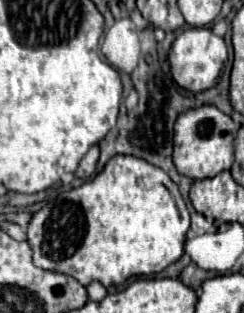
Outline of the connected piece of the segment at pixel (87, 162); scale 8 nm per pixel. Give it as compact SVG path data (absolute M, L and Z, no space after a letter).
M92 146L92 148L88 150L88 154L80 160L78 170L74 172L74 176L76 176L76 178L82 178L82 180L90 178L90 176L94 174L94 170L96 170L96 162L98 162L98 146Z

